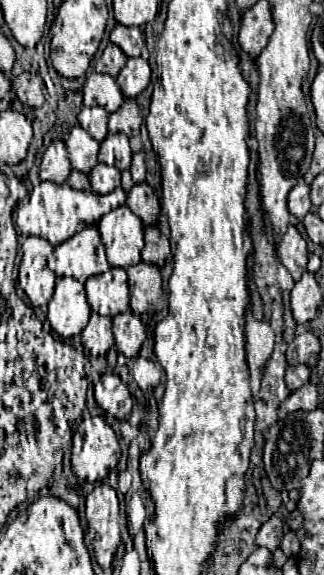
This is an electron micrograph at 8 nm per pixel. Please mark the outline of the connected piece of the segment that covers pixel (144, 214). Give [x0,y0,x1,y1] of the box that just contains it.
[127,183,159,225]

